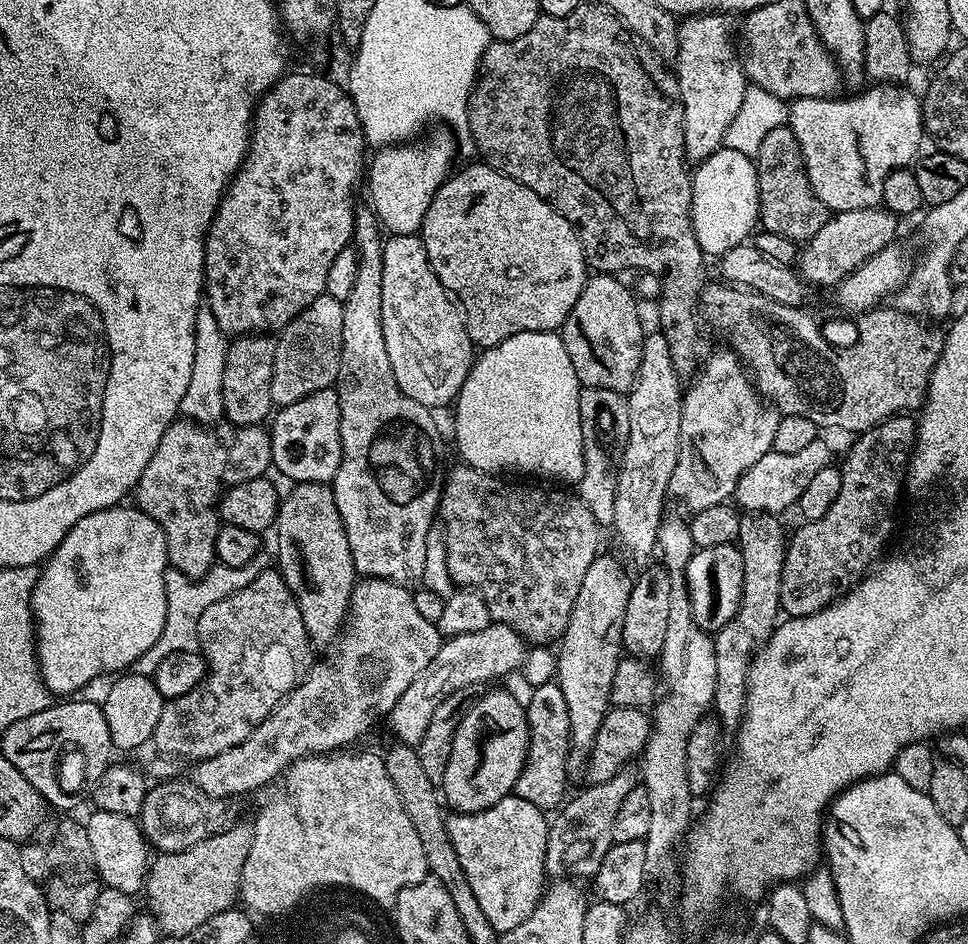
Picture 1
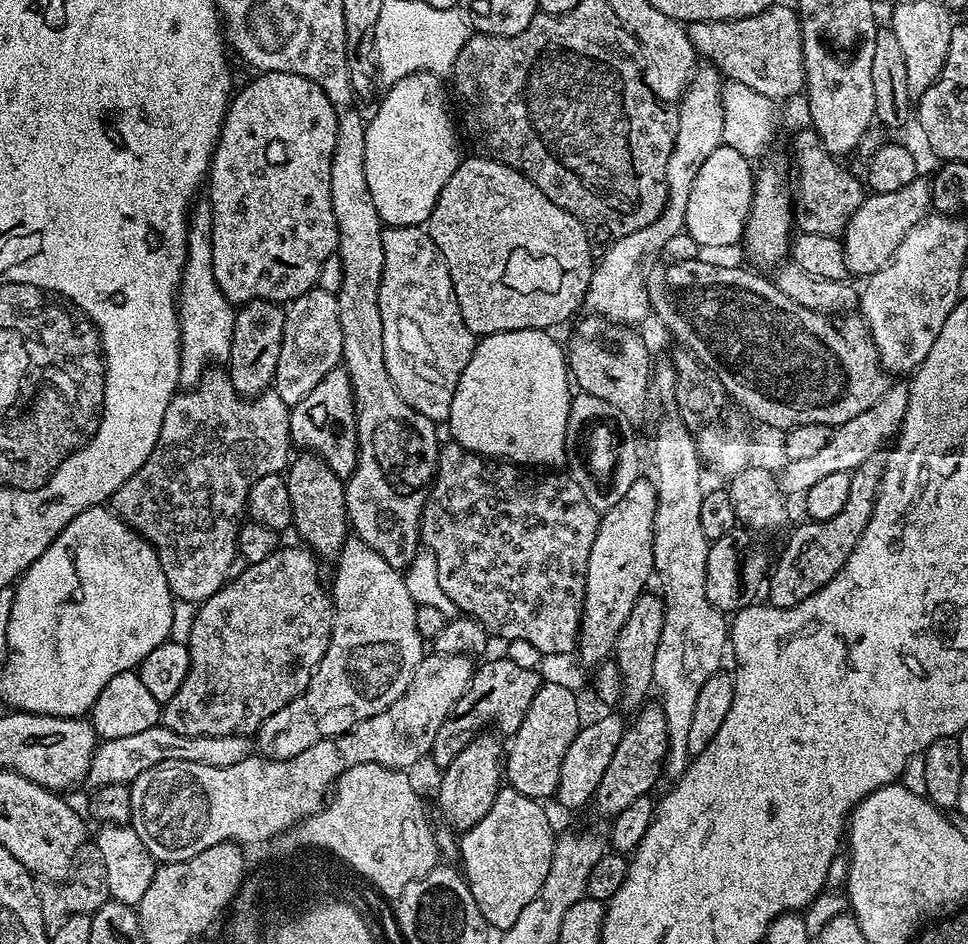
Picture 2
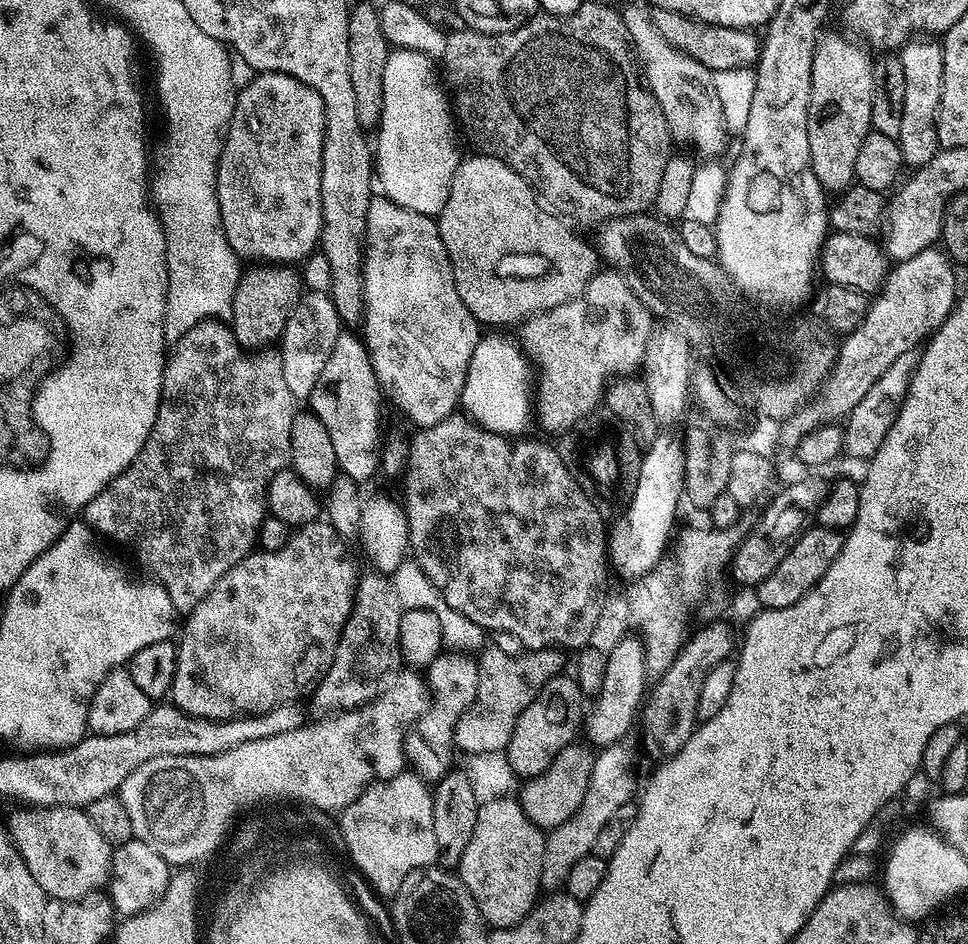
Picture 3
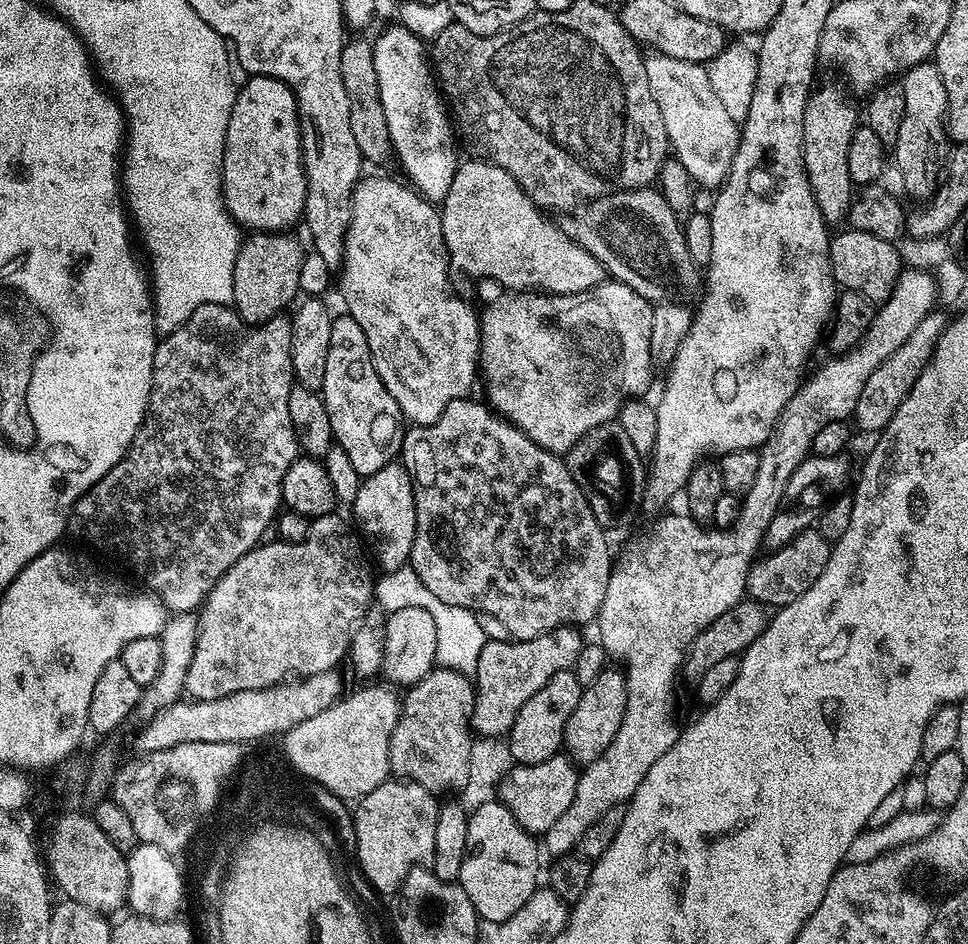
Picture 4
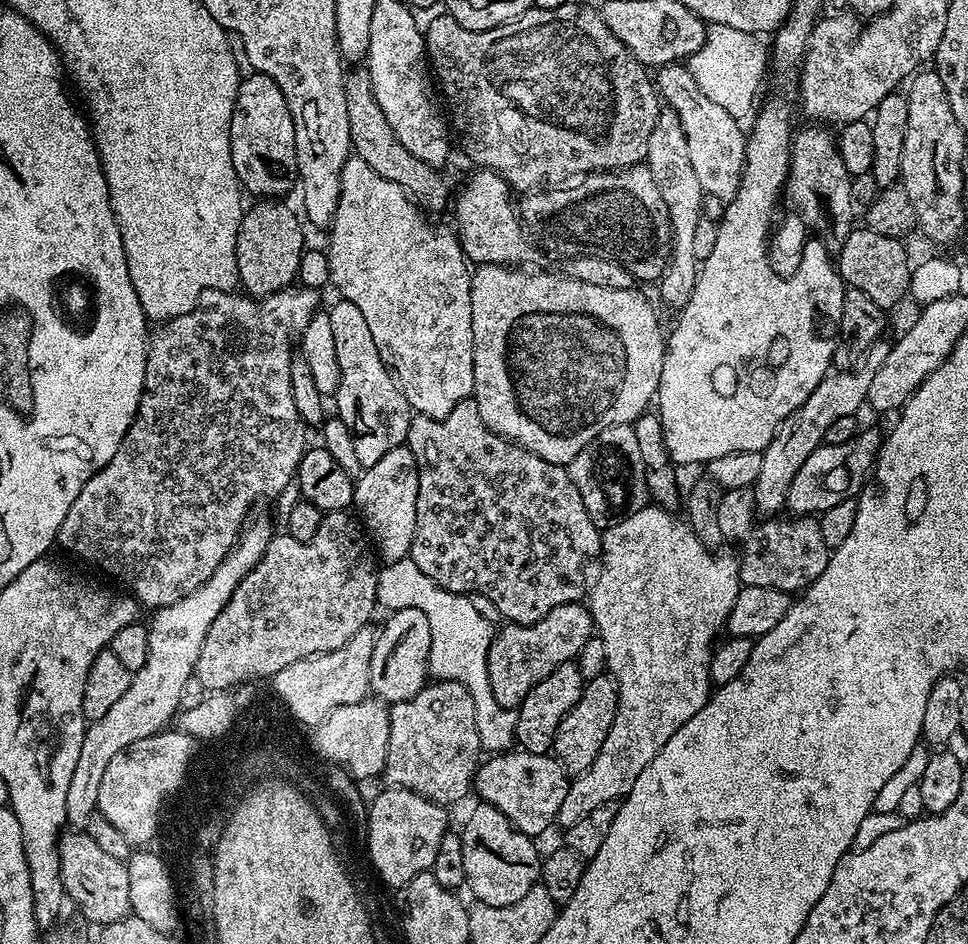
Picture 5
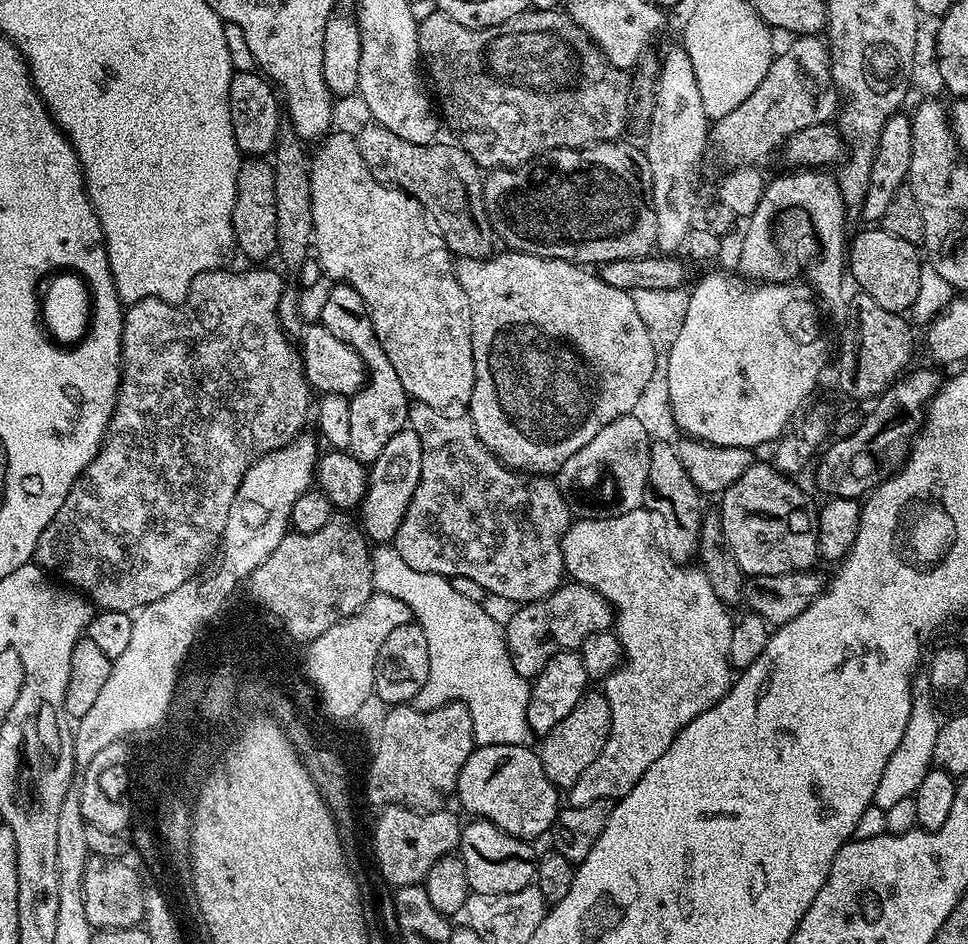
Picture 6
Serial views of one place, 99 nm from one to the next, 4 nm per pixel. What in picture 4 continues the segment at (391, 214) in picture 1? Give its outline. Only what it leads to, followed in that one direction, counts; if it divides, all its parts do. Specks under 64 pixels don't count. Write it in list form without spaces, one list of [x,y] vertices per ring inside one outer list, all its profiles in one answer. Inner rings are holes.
[[[394,26],[386,29],[380,37],[375,37],[372,49],[374,50],[374,70],[378,73],[376,81],[378,90],[382,94],[382,110],[386,110],[386,126],[390,130],[391,151],[396,152],[405,174],[409,176],[407,179],[416,192],[426,200],[443,202],[458,167],[458,159],[456,160],[458,140],[454,135],[454,124],[450,119],[445,97],[438,87],[434,68],[426,51],[425,41],[404,27]]]

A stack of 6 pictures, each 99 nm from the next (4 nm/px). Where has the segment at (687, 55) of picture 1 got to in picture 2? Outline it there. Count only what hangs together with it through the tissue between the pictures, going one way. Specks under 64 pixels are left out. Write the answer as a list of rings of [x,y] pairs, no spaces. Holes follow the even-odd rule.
[[[711,66],[697,67],[692,74],[692,81],[688,83],[688,89],[678,101],[678,134],[674,138],[674,150],[670,150],[670,162],[666,162],[666,186],[668,197],[661,215],[654,223],[645,228],[638,229],[626,236],[615,237],[612,245],[604,252],[604,257],[595,261],[590,286],[584,295],[583,307],[589,308],[596,316],[605,316],[607,323],[612,326],[640,326],[644,319],[649,319],[650,309],[648,306],[648,281],[645,269],[640,269],[640,263],[644,260],[647,252],[663,246],[667,240],[672,240],[676,235],[684,232],[686,222],[686,205],[690,202],[690,189],[694,186],[694,178],[698,178],[698,170],[702,170],[702,162],[714,154],[723,144],[722,138],[722,94],[720,85],[722,77],[718,69]]]

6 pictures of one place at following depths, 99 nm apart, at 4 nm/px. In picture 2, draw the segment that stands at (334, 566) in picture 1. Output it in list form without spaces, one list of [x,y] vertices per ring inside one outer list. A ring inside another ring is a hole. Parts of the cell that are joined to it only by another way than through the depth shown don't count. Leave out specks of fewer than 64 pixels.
[[[308,450],[300,457],[293,459],[286,469],[286,479],[290,490],[290,506],[292,507],[292,528],[301,536],[303,543],[317,557],[340,555],[340,548],[350,535],[348,511],[346,510],[345,481],[324,459]]]

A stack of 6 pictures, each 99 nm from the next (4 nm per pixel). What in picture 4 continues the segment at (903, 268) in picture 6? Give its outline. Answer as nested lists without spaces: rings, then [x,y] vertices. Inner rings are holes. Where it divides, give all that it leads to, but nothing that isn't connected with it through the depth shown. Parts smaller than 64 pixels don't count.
[[[843,231],[837,236],[835,233],[828,242],[828,261],[832,267],[833,280],[841,289],[862,294],[867,300],[888,300],[902,271],[897,245],[891,240],[874,238],[874,234]]]

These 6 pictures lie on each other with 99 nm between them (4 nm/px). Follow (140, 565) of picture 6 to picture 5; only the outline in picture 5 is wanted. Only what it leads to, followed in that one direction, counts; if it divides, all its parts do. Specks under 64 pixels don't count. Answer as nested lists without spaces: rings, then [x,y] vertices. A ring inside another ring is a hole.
[[[206,290],[201,294],[194,310],[173,320],[163,321],[157,327],[160,329],[151,333],[144,375],[144,393],[130,430],[126,430],[114,458],[110,458],[110,462],[106,462],[102,470],[95,472],[82,486],[82,490],[78,490],[78,498],[74,498],[70,510],[66,510],[66,518],[62,518],[62,526],[56,535],[56,544],[59,547],[62,546],[70,555],[101,568],[110,579],[125,584],[129,588],[125,589],[143,607],[145,604],[150,608],[149,610],[170,607],[172,603],[185,598],[212,577],[222,558],[226,558],[226,554],[230,554],[230,550],[235,548],[236,539],[249,519],[248,511],[251,510],[252,503],[263,496],[276,496],[287,484],[291,485],[296,468],[306,451],[306,425],[294,410],[294,396],[290,394],[290,362],[294,344],[284,328],[284,319],[288,317],[290,306],[276,296],[253,298],[247,294],[236,295],[235,291]]]

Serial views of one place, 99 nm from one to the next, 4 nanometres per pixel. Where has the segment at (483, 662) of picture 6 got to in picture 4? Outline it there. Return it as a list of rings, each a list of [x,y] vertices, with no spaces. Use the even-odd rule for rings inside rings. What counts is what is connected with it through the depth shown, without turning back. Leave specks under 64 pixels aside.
[[[405,566],[393,572],[384,572],[375,581],[375,601],[384,607],[388,612],[397,612],[406,606],[418,606],[426,610],[432,618],[438,630],[438,650],[436,651],[436,662],[441,668],[453,668],[462,673],[475,673],[478,666],[478,654],[482,654],[482,646],[485,637],[481,626],[478,626],[478,615],[475,612],[466,610],[462,606],[450,606],[442,602],[442,598],[434,598],[430,590],[418,578],[418,574],[410,566]]]

